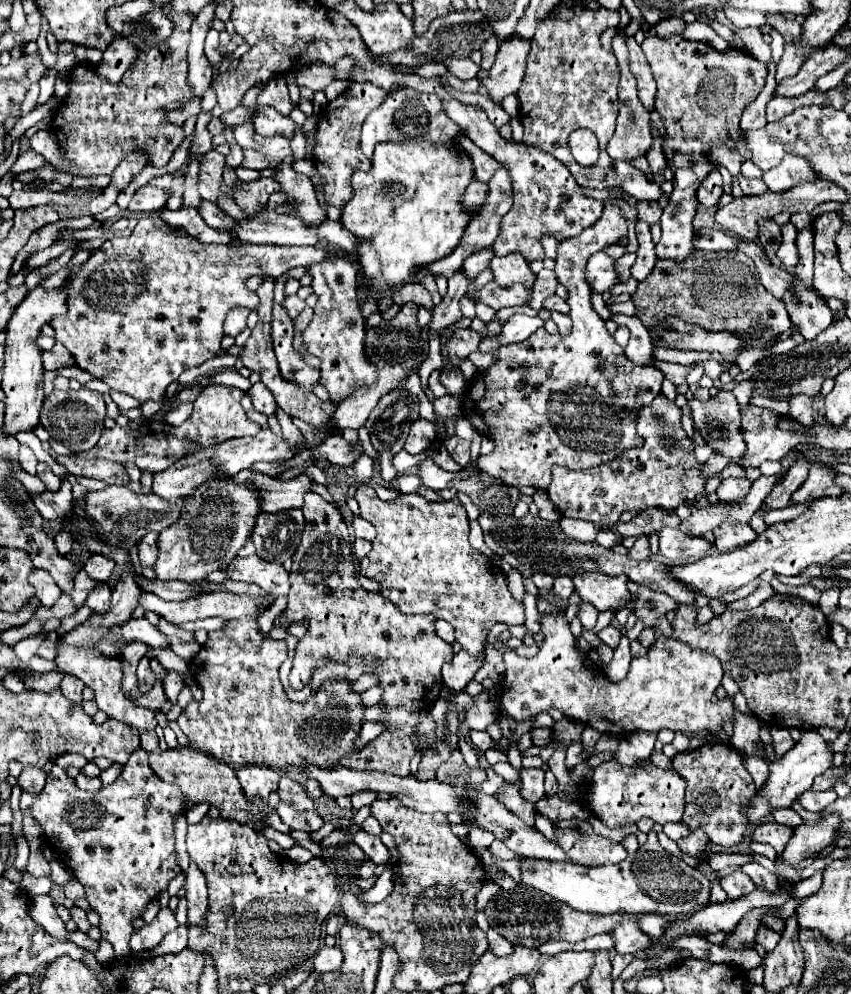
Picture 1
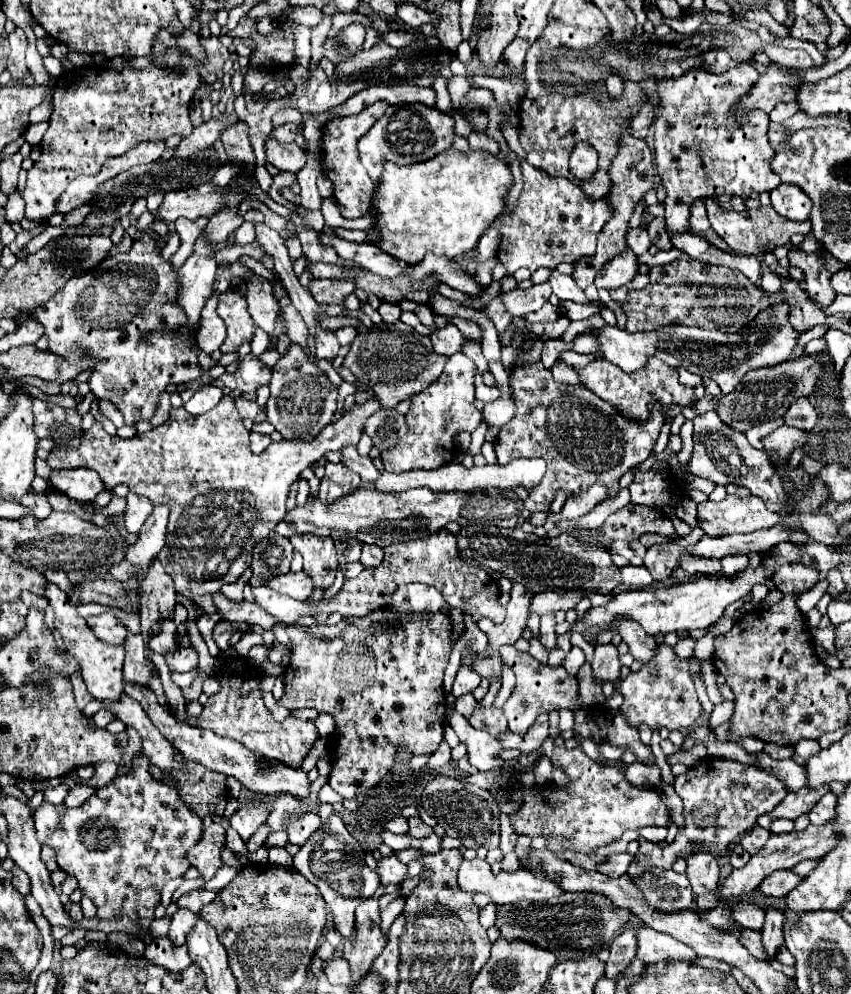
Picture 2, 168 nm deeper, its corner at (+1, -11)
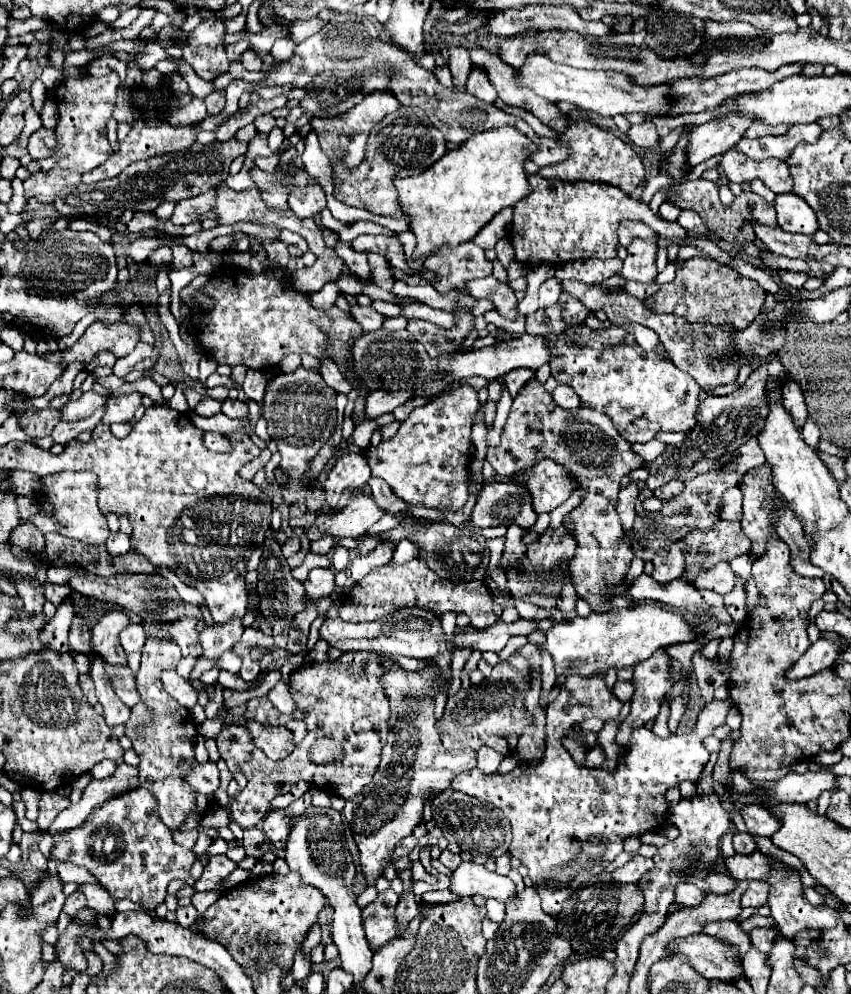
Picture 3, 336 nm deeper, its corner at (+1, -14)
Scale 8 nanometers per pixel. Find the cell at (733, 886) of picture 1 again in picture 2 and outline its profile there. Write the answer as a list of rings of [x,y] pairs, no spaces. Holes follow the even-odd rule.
[[[734,904],[734,918],[744,928],[760,932],[764,926],[764,910],[760,910],[754,904]]]

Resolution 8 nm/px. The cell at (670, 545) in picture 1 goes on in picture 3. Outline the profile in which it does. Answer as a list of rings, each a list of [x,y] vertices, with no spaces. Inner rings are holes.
[[[716,563],[712,569],[708,571],[702,571],[694,581],[692,585],[696,589],[710,589],[710,591],[716,591],[720,595],[732,591],[734,587],[734,573],[730,569],[728,563]]]

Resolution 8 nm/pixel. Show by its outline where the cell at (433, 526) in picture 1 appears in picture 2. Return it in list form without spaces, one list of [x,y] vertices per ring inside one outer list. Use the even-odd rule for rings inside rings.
[[[446,530],[426,536],[422,540],[416,540],[416,542],[388,546],[386,554],[384,554],[384,562],[380,566],[362,570],[358,578],[346,580],[342,590],[334,598],[320,598],[314,606],[309,606],[306,600],[292,600],[290,596],[284,596],[280,592],[276,594],[270,588],[254,588],[252,592],[254,592],[256,604],[260,604],[264,610],[268,610],[272,616],[280,618],[282,622],[292,624],[304,614],[314,616],[320,613],[338,612],[342,616],[366,616],[366,614],[374,612],[376,608],[386,606],[392,600],[392,594],[396,592],[396,588],[404,586],[408,582],[424,582],[428,586],[438,588],[450,606],[470,610],[474,620],[492,618],[492,622],[500,624],[506,618],[506,610],[498,602],[498,596],[500,596],[498,582],[490,574],[486,574],[482,568],[466,566],[456,554],[456,536]]]

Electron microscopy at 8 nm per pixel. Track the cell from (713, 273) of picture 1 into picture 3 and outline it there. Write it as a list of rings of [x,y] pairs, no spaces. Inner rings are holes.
[[[690,257],[686,259],[684,267],[676,269],[674,281],[660,285],[660,289],[654,295],[642,299],[642,303],[654,313],[672,313],[684,317],[688,323],[708,323],[716,327],[724,323],[732,329],[744,329],[762,311],[764,299],[766,291],[756,281],[742,277],[716,261]]]

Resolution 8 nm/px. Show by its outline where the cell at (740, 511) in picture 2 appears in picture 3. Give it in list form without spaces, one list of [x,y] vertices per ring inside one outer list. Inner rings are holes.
[[[716,519],[712,529],[692,529],[686,535],[686,543],[688,543],[688,573],[686,573],[688,581],[692,581],[700,571],[706,571],[708,567],[714,567],[720,561],[732,561],[736,555],[748,553],[748,547],[752,547],[752,541],[748,541],[748,537],[744,535],[740,521],[724,519]]]

